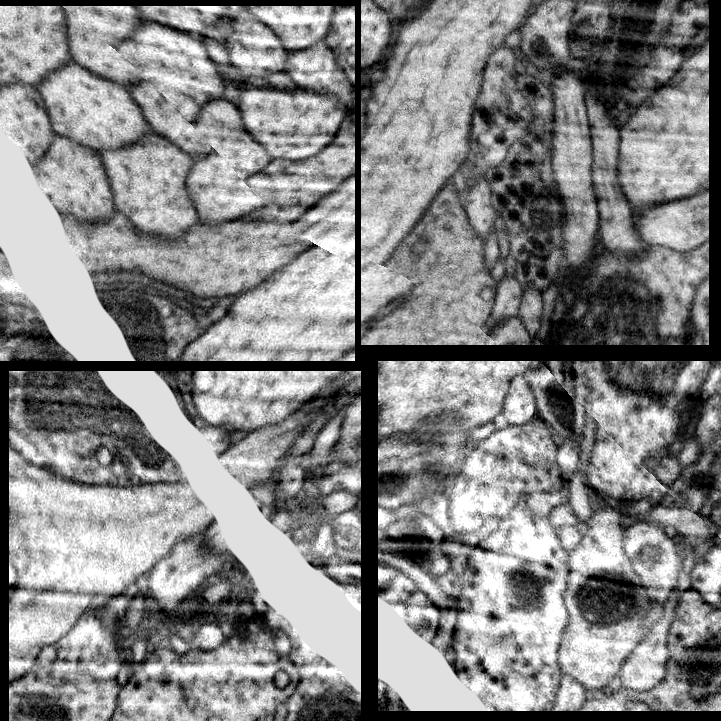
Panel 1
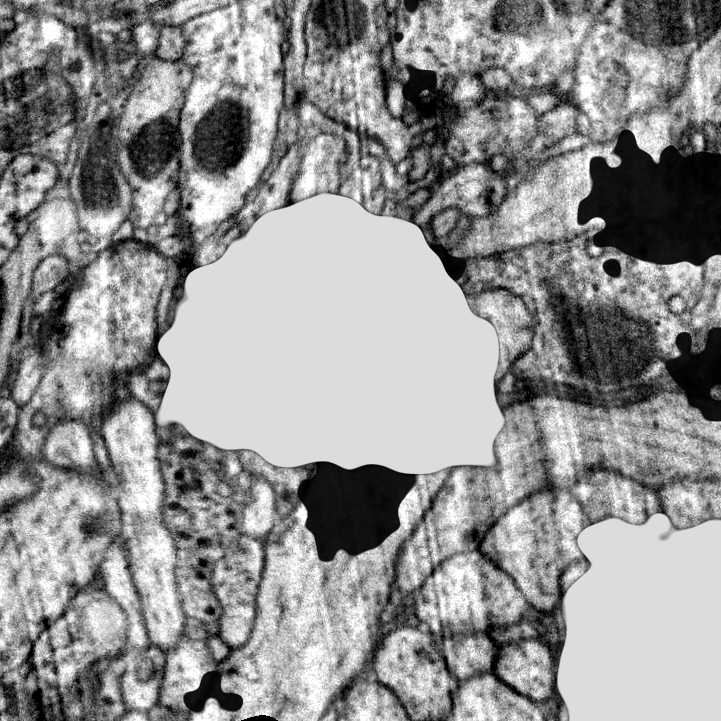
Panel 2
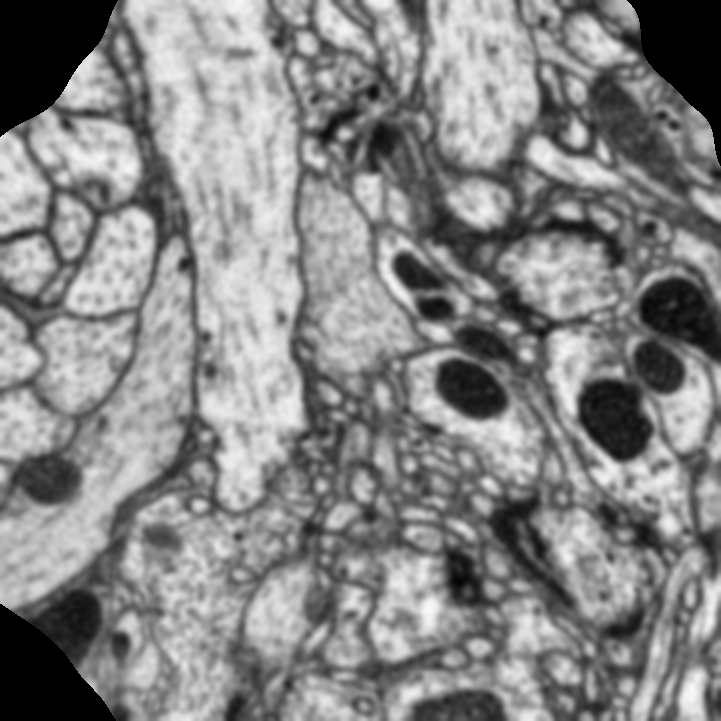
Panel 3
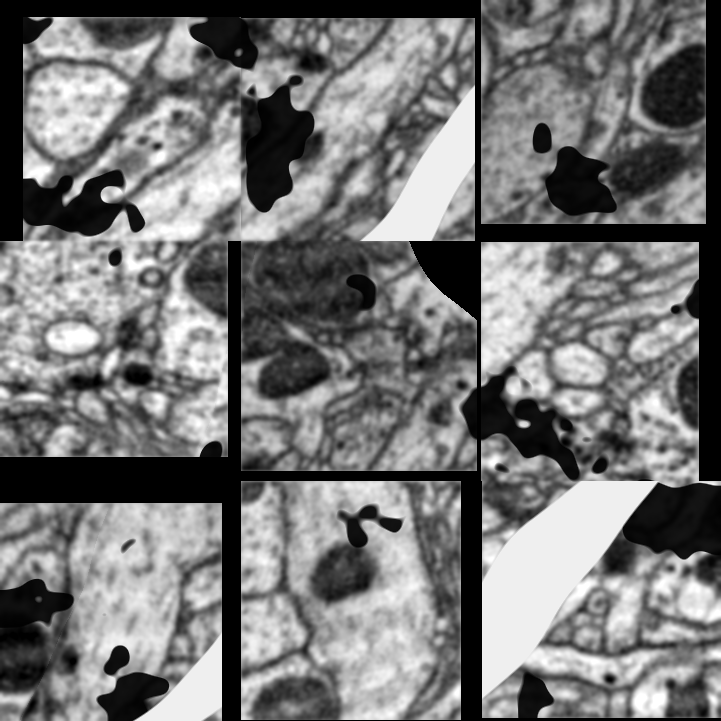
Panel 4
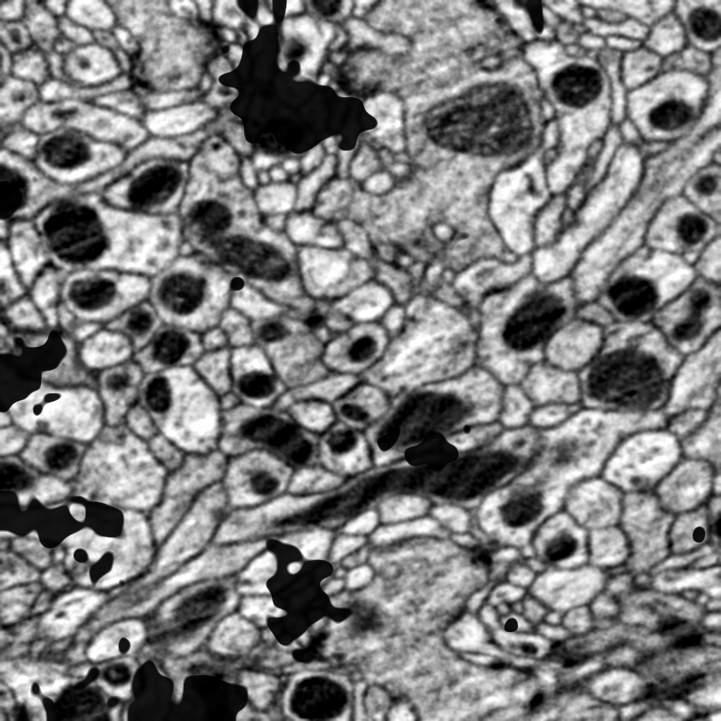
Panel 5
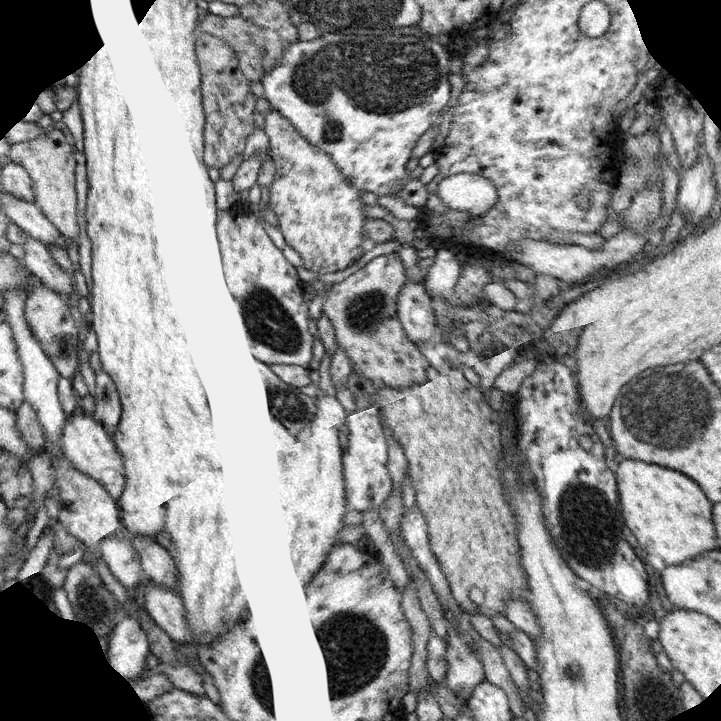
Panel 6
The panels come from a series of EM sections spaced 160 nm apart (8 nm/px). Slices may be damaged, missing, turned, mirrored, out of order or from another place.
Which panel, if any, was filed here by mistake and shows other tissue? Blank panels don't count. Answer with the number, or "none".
5

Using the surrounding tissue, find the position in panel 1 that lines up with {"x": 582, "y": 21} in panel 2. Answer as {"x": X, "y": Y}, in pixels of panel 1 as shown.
{"x": 109, "y": 716}

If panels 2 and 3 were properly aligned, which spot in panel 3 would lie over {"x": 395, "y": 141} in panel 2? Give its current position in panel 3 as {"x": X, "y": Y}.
{"x": 476, "y": 522}

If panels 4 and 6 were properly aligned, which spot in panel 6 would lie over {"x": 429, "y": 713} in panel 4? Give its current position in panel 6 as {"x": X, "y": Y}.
{"x": 548, "y": 367}

